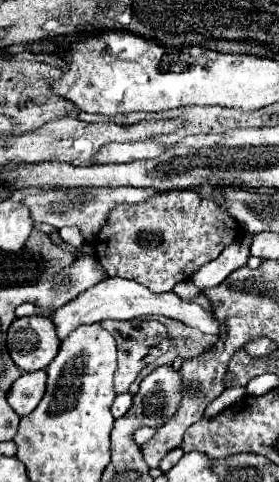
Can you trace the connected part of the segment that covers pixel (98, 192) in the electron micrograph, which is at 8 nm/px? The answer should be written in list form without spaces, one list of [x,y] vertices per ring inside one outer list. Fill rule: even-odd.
[[[115,187],[115,189],[49,189],[37,195],[29,195],[23,199],[23,203],[31,209],[33,221],[35,223],[47,223],[53,225],[57,229],[61,229],[63,225],[77,225],[85,237],[85,241],[93,241],[97,231],[103,227],[103,223],[107,221],[107,215],[111,211],[113,205],[117,203],[141,203],[149,197],[157,195],[157,191],[149,191],[149,189],[135,189],[135,187]]]

